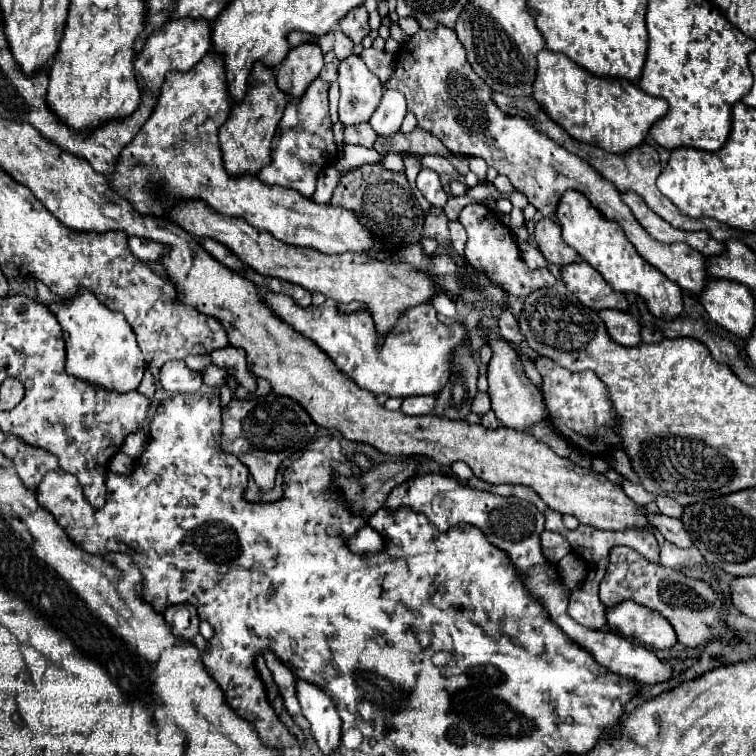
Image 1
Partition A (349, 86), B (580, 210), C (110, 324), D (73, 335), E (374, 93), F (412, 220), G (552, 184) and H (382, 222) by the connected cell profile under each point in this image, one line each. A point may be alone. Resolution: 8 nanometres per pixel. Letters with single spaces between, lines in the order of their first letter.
A E
B
C D
F H
G

